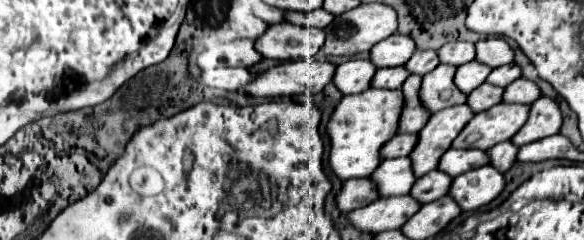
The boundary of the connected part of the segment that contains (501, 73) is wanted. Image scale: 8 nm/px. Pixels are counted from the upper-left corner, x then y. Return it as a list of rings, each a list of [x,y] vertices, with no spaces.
[[[507,64],[507,66],[499,66],[491,72],[491,76],[487,78],[487,82],[495,84],[495,86],[509,86],[511,82],[515,82],[517,78],[521,78],[521,68],[517,64]]]

